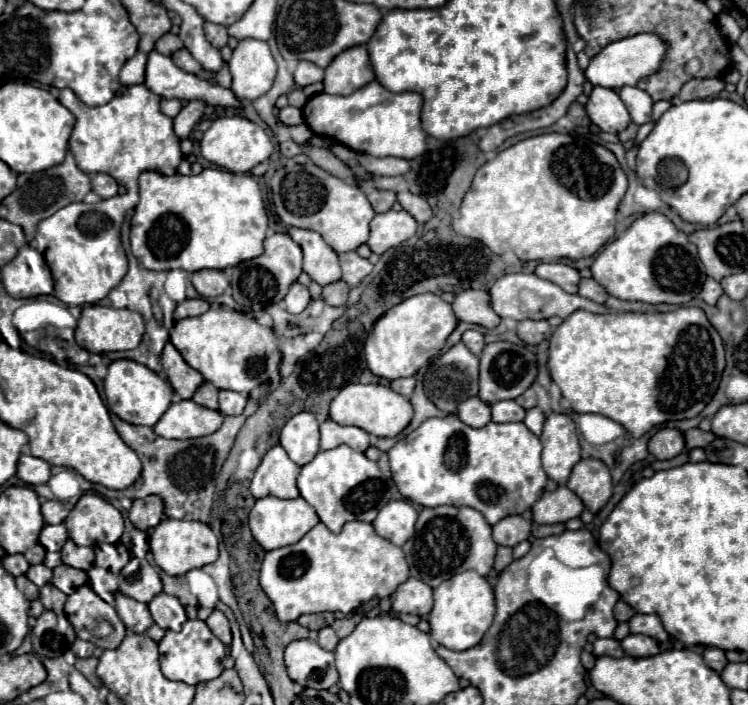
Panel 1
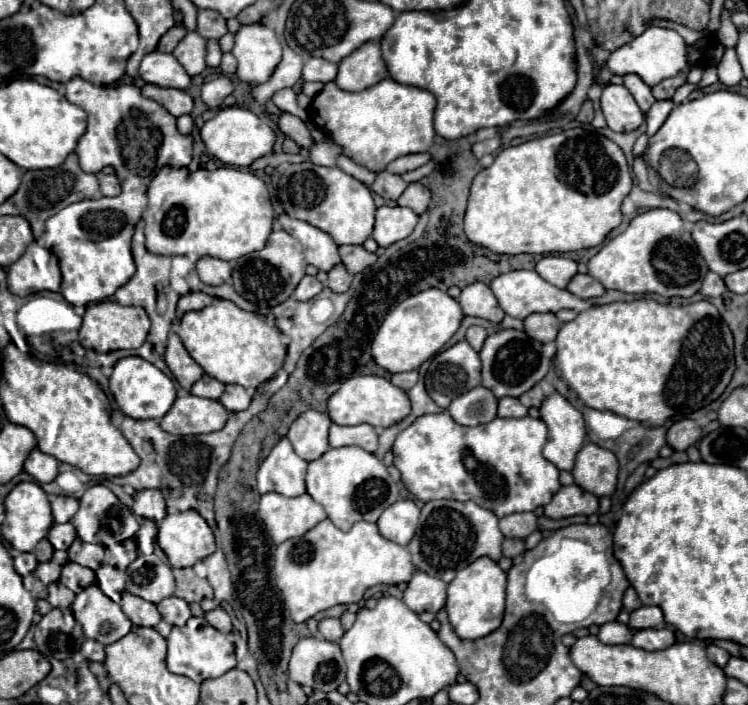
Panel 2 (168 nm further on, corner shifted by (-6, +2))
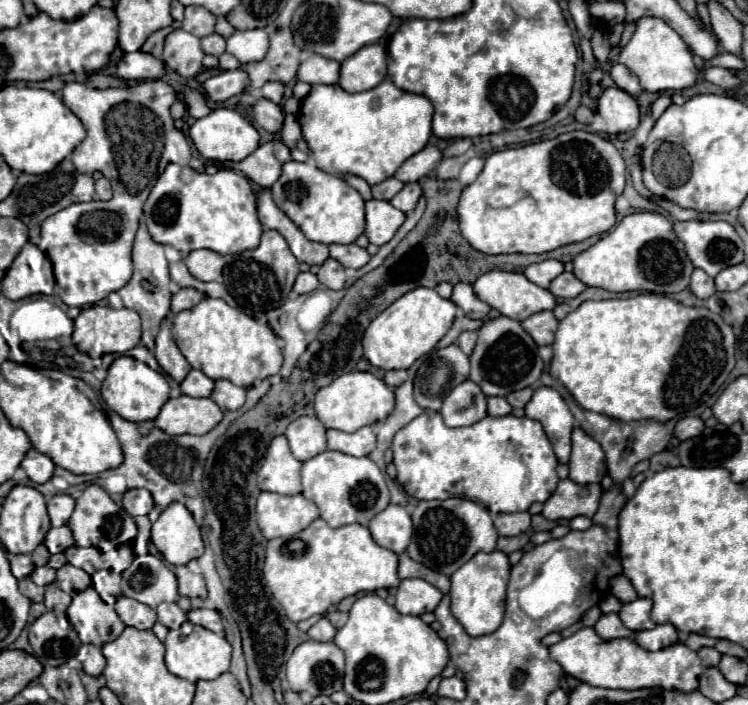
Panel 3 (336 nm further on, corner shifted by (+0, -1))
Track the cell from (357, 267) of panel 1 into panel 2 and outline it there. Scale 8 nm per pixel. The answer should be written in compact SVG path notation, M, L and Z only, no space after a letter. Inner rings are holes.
M340 246L340 258L352 276L376 262L376 254L366 252L362 246Z

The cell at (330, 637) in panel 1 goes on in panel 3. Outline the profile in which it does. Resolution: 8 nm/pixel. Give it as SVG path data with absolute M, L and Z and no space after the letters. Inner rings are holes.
M322 617L318 623L314 623L308 629L308 637L314 639L314 641L332 641L334 635L336 635L336 629L334 629L334 625L326 617Z

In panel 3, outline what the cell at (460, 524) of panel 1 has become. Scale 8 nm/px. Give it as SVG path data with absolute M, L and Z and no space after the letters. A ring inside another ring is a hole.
M452 497L446 501L420 501L412 511L412 521L416 533L406 549L408 555L444 575L452 575L454 571L458 571L478 551L490 553L496 549L498 533L494 529L490 511L476 501L460 497Z

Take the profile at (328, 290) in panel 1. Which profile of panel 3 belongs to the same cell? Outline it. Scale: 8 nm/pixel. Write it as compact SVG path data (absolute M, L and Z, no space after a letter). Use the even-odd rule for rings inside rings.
M328 257L322 265L320 265L320 271L318 271L318 281L330 289L342 289L344 283L346 283L346 273L344 273L344 267Z

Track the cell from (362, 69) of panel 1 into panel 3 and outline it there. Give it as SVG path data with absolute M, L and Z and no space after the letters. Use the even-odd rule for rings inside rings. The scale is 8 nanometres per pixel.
M378 43L362 47L340 67L338 85L348 93L374 89L386 79L386 49Z

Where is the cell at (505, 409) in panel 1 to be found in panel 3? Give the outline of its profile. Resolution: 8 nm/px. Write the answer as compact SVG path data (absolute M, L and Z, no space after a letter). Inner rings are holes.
M488 397L488 415L502 417L508 413L512 413L512 407L504 397Z

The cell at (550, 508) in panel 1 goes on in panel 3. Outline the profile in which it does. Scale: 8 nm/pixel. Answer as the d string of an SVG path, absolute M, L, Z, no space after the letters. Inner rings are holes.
M562 479L550 499L544 503L542 515L546 519L574 519L578 515L594 517L600 503L600 483L578 485L572 479Z

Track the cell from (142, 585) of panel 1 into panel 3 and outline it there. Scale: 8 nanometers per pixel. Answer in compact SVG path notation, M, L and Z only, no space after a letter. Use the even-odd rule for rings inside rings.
M156 555L134 557L132 565L122 573L122 595L136 599L152 609L164 601L178 601L176 575Z

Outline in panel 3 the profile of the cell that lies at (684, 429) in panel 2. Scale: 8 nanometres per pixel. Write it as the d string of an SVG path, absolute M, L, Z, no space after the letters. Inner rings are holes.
M684 417L676 423L676 429L674 429L674 435L684 441L684 439L692 439L696 435L700 435L704 429L704 421L700 417Z

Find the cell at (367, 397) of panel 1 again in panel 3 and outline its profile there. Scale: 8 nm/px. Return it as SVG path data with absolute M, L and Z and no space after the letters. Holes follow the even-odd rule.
M352 371L348 375L336 377L328 387L318 389L314 399L316 417L326 429L340 429L346 433L358 431L364 425L372 425L390 415L394 407L394 389L390 389L382 379L368 371Z

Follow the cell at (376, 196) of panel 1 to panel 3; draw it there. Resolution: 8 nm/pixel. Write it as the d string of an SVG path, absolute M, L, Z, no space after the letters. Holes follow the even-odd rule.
M390 177L390 179L386 179L386 181L382 181L382 183L378 183L378 185L374 185L372 187L372 195L376 197L376 199L384 199L384 201L390 201L400 189L404 187L404 183L402 181L398 181L398 179L394 179L394 177Z

